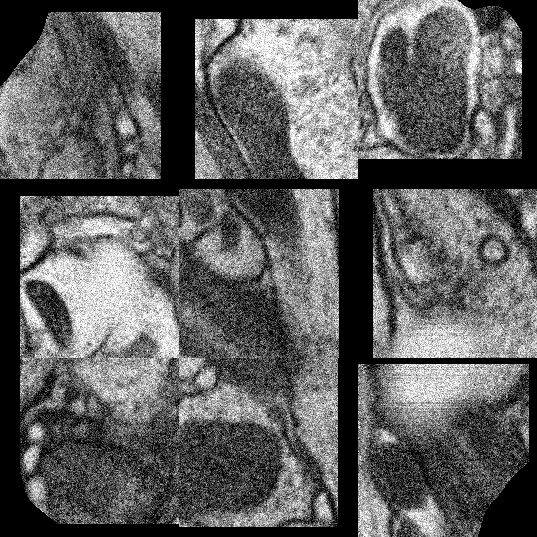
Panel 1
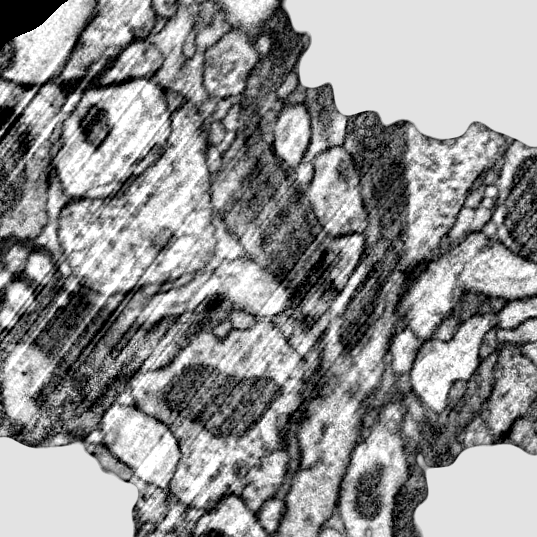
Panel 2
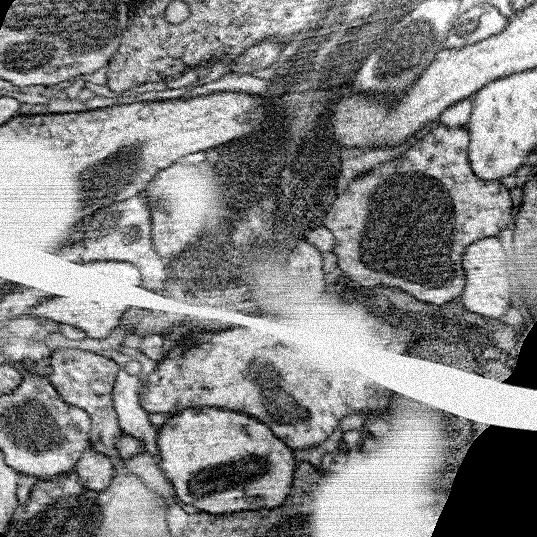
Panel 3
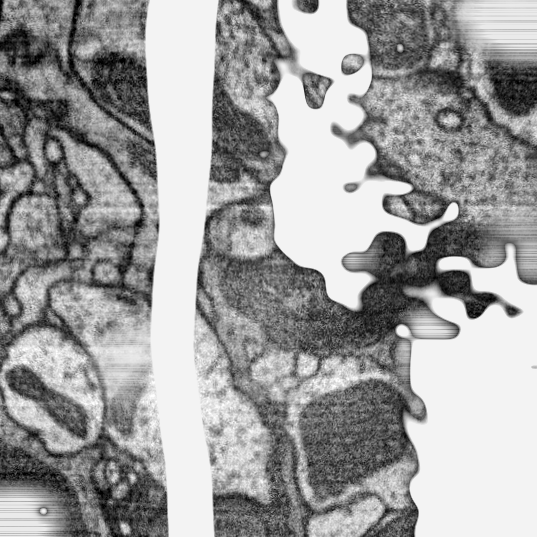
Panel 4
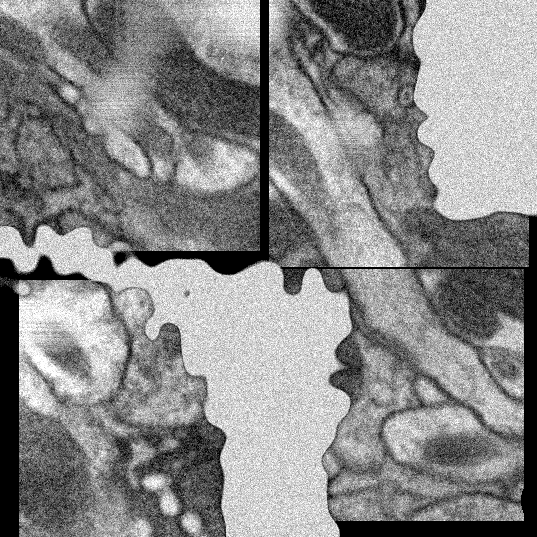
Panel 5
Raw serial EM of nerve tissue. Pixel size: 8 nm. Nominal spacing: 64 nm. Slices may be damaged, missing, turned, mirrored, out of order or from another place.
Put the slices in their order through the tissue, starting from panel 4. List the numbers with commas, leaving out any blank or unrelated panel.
4, 3, 1, 5, 2

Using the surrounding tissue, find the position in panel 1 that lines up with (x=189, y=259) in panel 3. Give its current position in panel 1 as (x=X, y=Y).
(x=186, y=269)

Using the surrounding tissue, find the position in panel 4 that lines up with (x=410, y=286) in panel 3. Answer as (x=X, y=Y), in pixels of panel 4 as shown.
(x=302, y=461)

